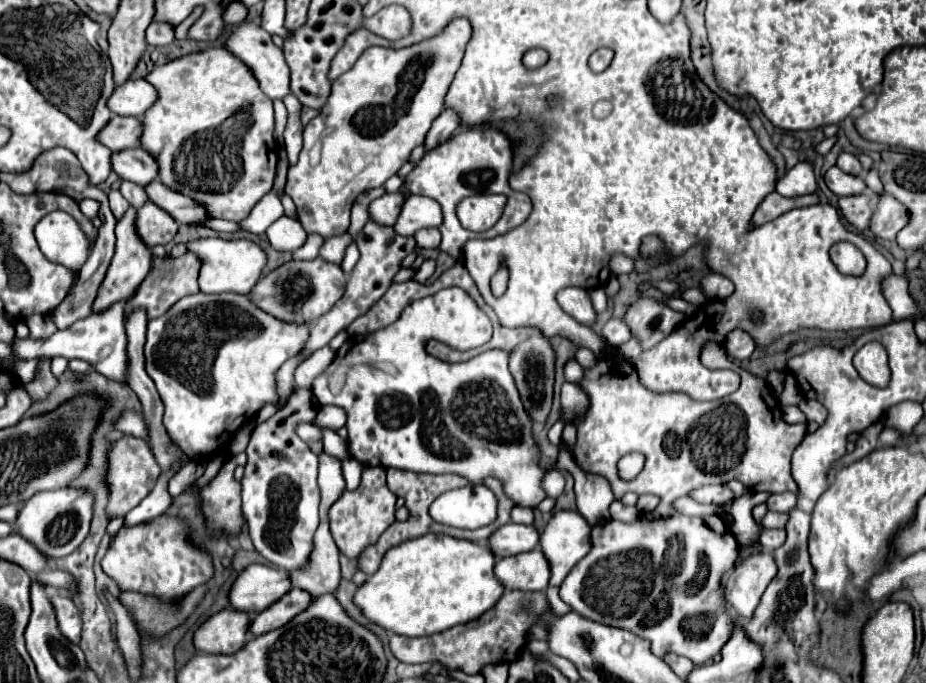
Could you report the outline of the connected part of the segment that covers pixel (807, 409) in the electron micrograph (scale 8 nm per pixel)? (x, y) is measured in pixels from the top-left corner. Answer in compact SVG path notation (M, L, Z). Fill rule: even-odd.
M804 399L800 405L798 405L804 415L810 419L810 421L816 421L818 425L822 425L826 421L826 407L822 407L818 401L808 401Z

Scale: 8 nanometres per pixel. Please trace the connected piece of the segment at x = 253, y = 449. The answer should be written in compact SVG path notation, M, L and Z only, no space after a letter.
M296 387L286 405L276 415L256 425L256 429L250 435L250 443L246 447L248 461L244 465L244 477L242 477L242 511L248 523L248 531L256 551L284 571L296 569L298 565L306 563L306 557L310 557L312 549L312 537L318 527L318 503L320 503L320 491L316 481L318 457L310 453L308 445L296 435L296 427L300 423L312 423L314 413L318 413L318 409L320 405L314 393L310 389Z

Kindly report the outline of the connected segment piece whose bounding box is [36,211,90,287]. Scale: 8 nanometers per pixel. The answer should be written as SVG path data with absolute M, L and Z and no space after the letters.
M62 211L60 215L46 215L36 225L36 241L50 261L62 263L74 273L74 287L82 265L90 257L90 237L82 233L80 223Z

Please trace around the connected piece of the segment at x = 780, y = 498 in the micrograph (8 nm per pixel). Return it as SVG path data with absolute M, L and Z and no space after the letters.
M774 493L766 505L770 511L790 511L796 507L796 493Z

